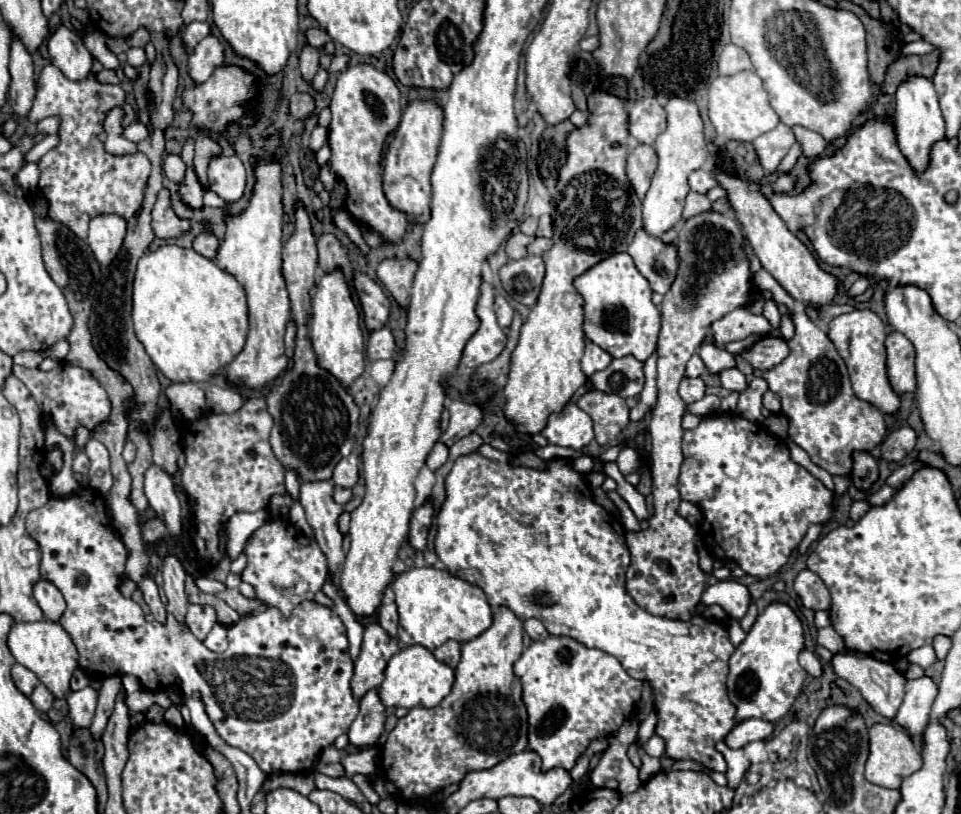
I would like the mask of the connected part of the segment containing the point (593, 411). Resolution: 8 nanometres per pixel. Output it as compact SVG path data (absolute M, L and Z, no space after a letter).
M588 391L578 399L578 407L586 411L594 421L596 441L608 445L628 425L628 405L618 395Z

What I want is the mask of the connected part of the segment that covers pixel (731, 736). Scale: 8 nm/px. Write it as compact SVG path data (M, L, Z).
M746 719L734 725L734 729L724 737L724 743L730 749L742 749L752 741L764 741L772 735L774 725L762 719Z

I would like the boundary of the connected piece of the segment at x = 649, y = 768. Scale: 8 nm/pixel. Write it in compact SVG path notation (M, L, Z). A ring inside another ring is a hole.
M640 751L640 759L642 759L642 767L640 767L640 779L642 781L650 779L654 773L660 771L660 759L648 757L646 751Z

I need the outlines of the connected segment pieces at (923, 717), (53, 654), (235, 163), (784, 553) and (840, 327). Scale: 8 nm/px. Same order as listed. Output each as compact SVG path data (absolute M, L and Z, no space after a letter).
M920 677L916 681L906 681L904 703L896 715L896 723L908 729L910 737L920 737L924 733L934 697L938 693L936 683L930 677Z
M36 621L36 623L14 623L8 633L8 649L14 659L36 673L36 677L58 697L66 697L70 693L70 677L78 667L78 651L70 639L70 635L56 621Z
M214 157L208 163L208 189L228 203L238 201L246 187L246 167L236 157Z
M734 413L704 415L696 429L684 431L682 439L684 463L680 469L678 489L684 501L700 507L704 525L700 525L702 539L710 545L714 557L722 561L736 561L752 577L768 577L788 563L792 551L798 547L812 523L826 523L832 517L832 493L810 475L802 465L790 459L784 439L770 437L762 423L746 421Z
M854 309L850 313L834 317L828 323L828 337L834 343L840 357L846 361L856 397L870 401L872 405L878 405L882 413L892 415L898 411L900 401L898 401L898 395L890 389L890 383L886 377L886 349L884 349L886 333L888 333L886 325L870 309Z

